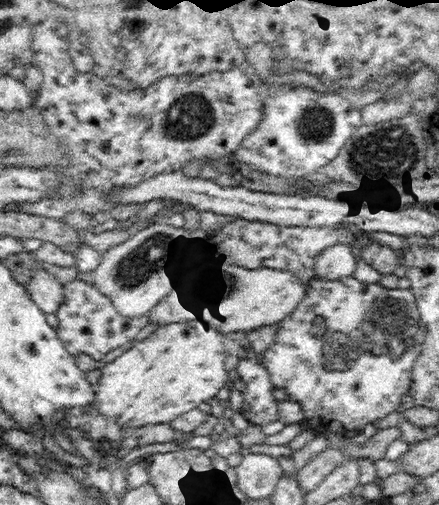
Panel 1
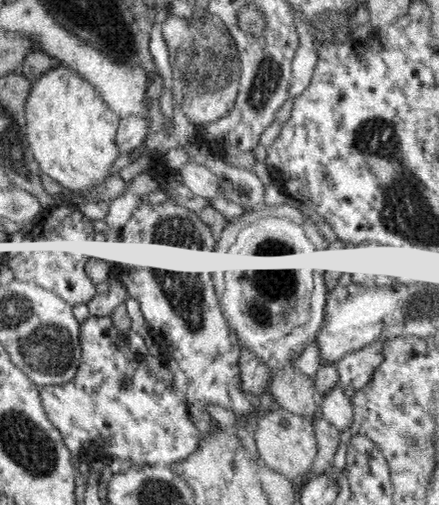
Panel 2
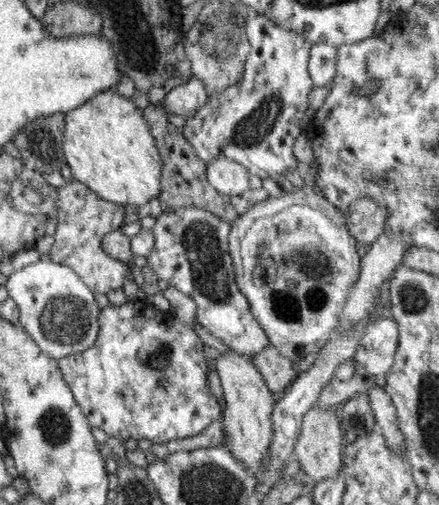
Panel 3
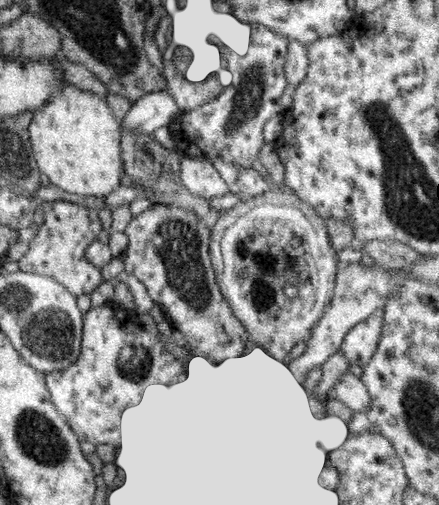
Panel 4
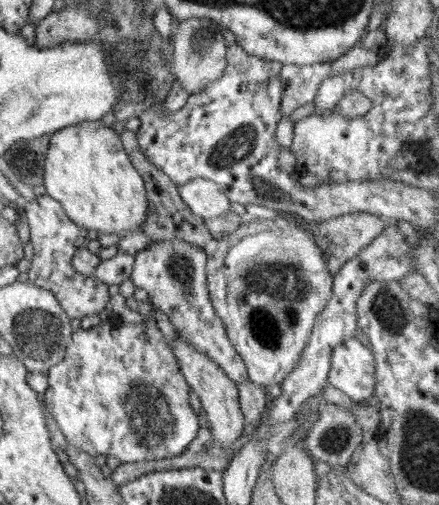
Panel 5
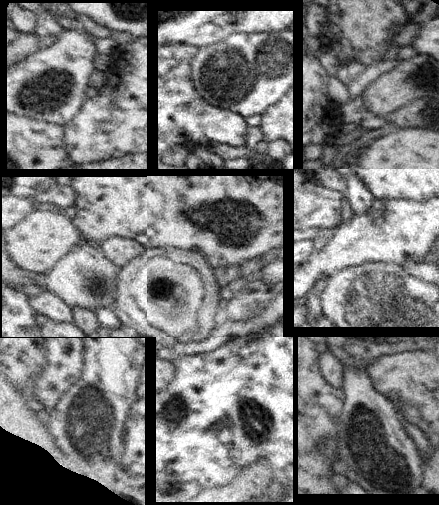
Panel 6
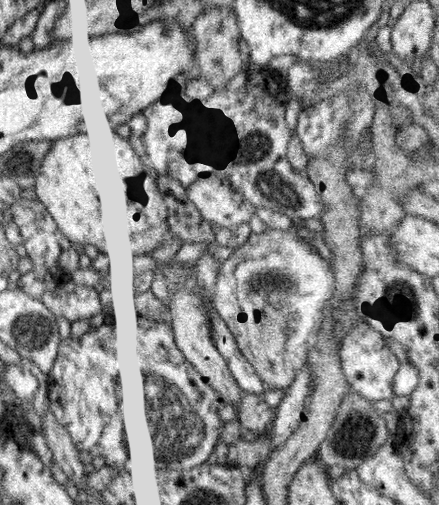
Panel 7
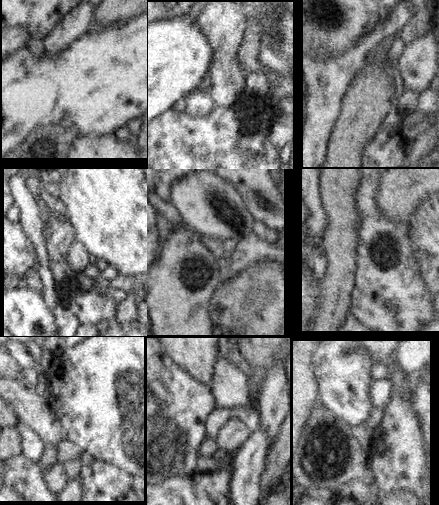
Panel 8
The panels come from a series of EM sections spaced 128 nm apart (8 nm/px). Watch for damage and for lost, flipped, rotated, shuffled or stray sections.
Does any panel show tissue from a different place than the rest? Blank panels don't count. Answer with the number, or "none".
none

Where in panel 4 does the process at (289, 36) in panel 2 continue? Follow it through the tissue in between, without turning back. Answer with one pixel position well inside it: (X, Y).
(231, 128)

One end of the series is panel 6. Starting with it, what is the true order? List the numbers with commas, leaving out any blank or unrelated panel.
6, 2, 4, 3, 5, 7, 8, 1

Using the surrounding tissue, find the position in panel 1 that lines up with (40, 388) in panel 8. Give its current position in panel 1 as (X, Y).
(336, 444)

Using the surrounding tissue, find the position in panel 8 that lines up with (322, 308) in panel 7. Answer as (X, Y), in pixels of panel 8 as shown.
(325, 313)

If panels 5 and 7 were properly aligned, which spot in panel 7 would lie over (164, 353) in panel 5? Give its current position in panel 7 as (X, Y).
(174, 352)

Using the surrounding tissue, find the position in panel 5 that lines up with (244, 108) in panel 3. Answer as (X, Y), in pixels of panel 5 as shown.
(223, 127)

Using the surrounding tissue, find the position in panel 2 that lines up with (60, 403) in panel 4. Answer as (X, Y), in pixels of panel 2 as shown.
(50, 413)

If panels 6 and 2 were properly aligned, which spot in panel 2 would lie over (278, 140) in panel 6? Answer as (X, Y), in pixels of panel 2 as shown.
(88, 275)

